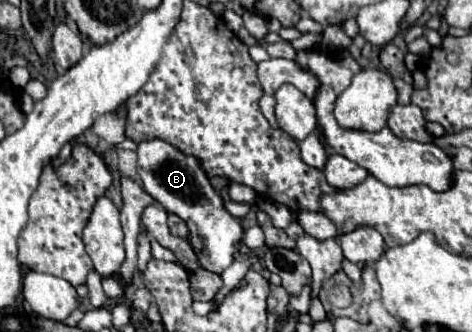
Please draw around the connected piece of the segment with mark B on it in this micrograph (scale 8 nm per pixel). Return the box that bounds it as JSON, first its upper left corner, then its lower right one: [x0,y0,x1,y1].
[137,140,243,274]

